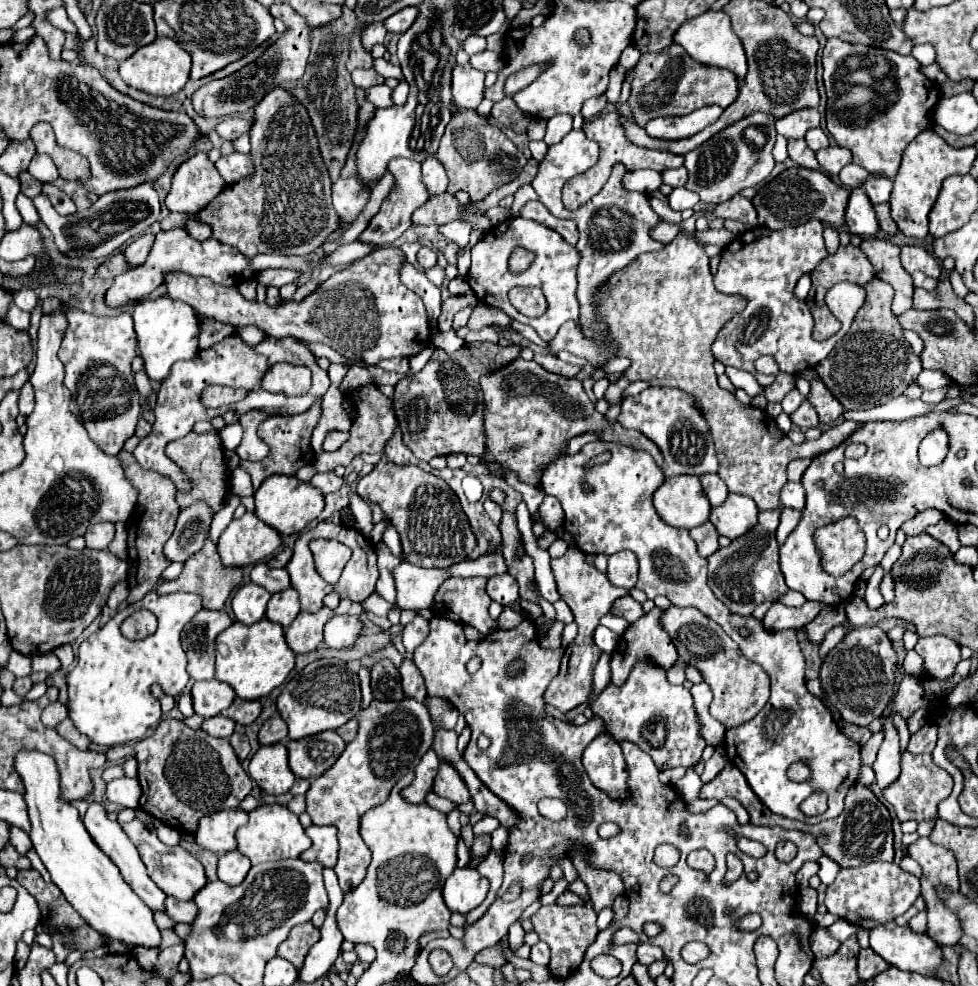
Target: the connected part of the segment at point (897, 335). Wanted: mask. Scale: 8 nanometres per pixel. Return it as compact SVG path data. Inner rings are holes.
M879 278L869 280L865 288L865 304L857 312L849 332L835 344L833 352L815 368L823 384L843 404L845 410L869 410L881 406L915 382L921 368L921 358L903 338L901 326L891 312L893 288Z

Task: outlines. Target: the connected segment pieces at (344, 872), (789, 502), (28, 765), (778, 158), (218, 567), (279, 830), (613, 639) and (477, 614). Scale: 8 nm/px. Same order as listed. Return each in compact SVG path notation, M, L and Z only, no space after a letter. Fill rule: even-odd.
M403 698L403 700L373 700L367 708L361 708L359 732L351 740L341 758L317 780L311 782L307 790L307 814L317 826L335 826L339 838L339 862L335 866L339 884L343 892L349 892L365 878L365 868L369 866L369 848L361 840L359 822L361 816L383 804L389 798L391 788L405 774L415 770L423 754L433 744L435 726L429 718L425 704Z
M787 482L781 490L781 502L787 508L801 510L805 506L805 490L799 482Z
M21 750L17 754L17 772L25 784L25 804L29 810L29 820L31 820L31 842L33 848L37 850L41 862L45 864L45 868L51 874L53 884L63 892L63 896L67 898L67 902L81 914L81 918L97 932L131 944L131 946L143 946L143 948L161 948L161 930L157 928L155 920L153 920L153 912L145 906L145 902L141 898L135 896L135 892L131 890L131 886L121 878L119 868L109 860L109 856L105 856L97 844L91 840L89 832L83 826L83 820L79 818L79 812L67 804L61 798L59 792L59 772L55 766L55 760L47 754L39 754L39 752L27 752Z
M779 134L777 135L772 153L776 162L784 162L788 158L786 138Z
M207 536L205 546L185 562L183 572L171 582L161 582L155 592L159 596L173 594L173 592L193 592L193 594L199 594L203 598L203 608L207 608L207 610L223 610L229 594L235 588L241 586L241 580L243 580L243 570L237 568L237 566L223 566L221 560L219 560L219 554L217 554L217 546L213 544L211 536Z
M263 804L257 810L249 812L249 822L237 830L235 838L239 844L237 850L245 854L251 860L251 864L273 862L283 858L299 858L299 854L311 846L311 840L305 834L303 826L299 824L297 816L281 804Z
M597 626L595 634L593 634L593 642L597 644L597 648L607 652L607 654L611 654L615 650L617 640L619 640L619 636L615 632L611 632L609 628L605 628L605 626Z
M449 578L435 594L435 616L449 618L459 624L471 624L481 634L495 632L497 620L489 616L489 594L485 592L487 578Z

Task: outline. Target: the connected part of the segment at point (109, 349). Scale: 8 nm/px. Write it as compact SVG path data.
M67 306L67 332L59 350L65 366L65 386L71 390L71 412L85 426L91 440L107 454L115 456L125 440L133 436L141 416L139 392L133 382L131 362L137 356L137 336L129 312L113 318L97 318Z

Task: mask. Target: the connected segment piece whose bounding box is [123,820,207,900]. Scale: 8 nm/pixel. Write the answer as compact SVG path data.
M133 820L133 822L125 824L123 828L125 828L125 834L129 834L129 838L135 844L135 848L139 850L149 878L167 896L173 896L177 900L193 900L193 896L207 884L207 878L205 878L201 862L195 856L191 856L187 850L183 850L181 846L167 846L167 844L163 844L157 838L157 832L155 832L153 824L143 824L141 820Z

